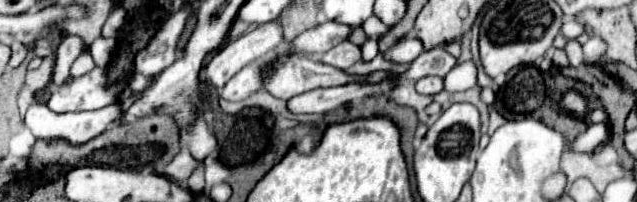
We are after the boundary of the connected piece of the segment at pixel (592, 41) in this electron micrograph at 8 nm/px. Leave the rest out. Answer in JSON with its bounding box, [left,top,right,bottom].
[583,36,607,64]

